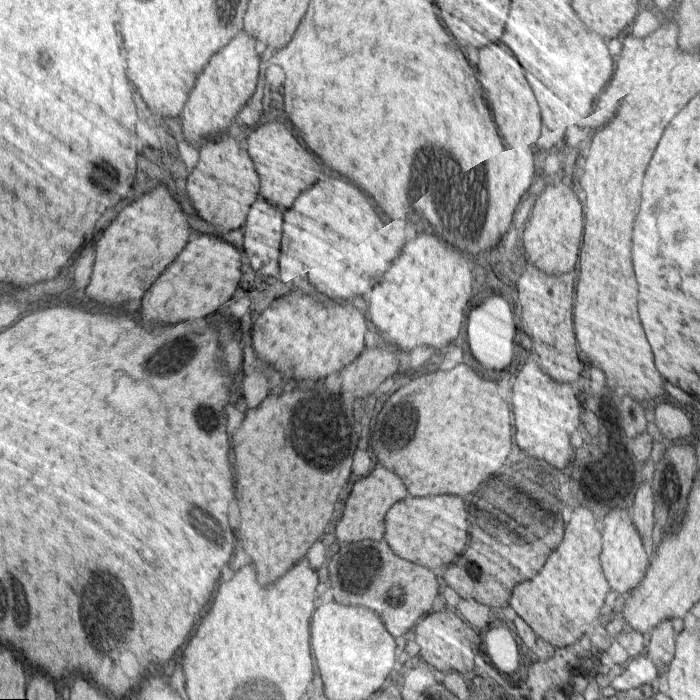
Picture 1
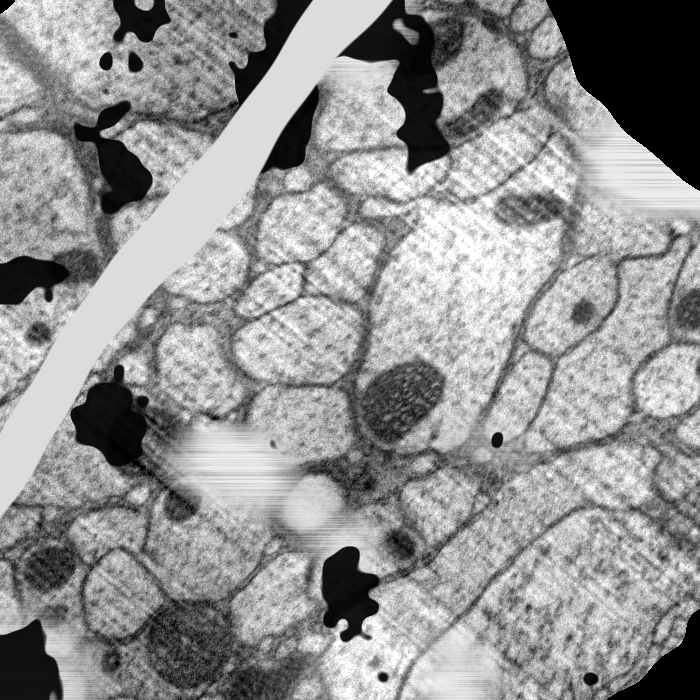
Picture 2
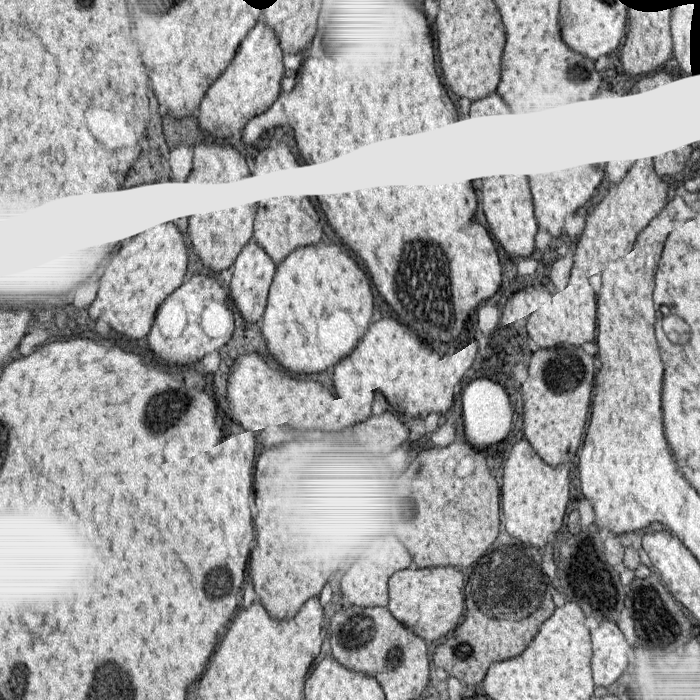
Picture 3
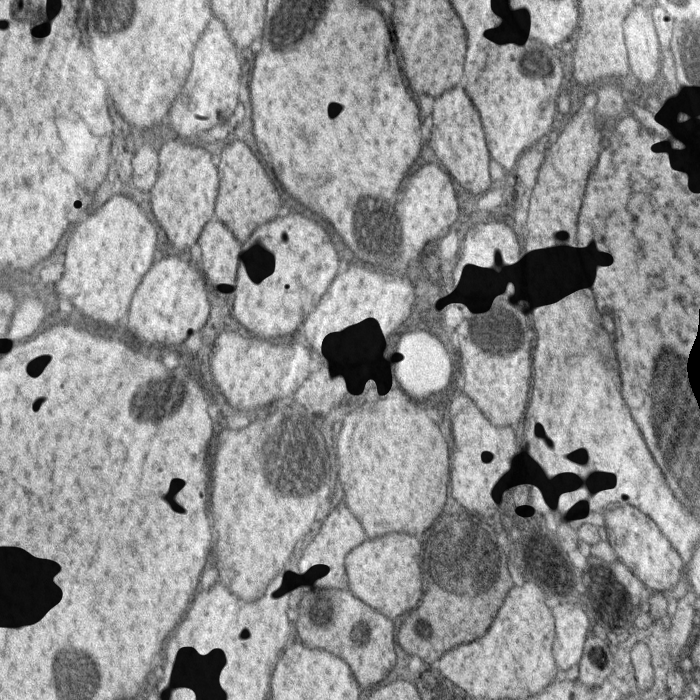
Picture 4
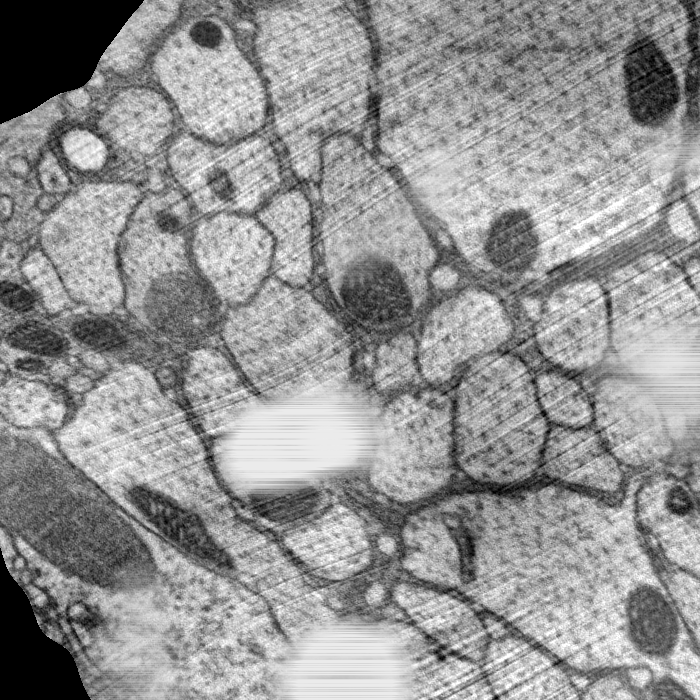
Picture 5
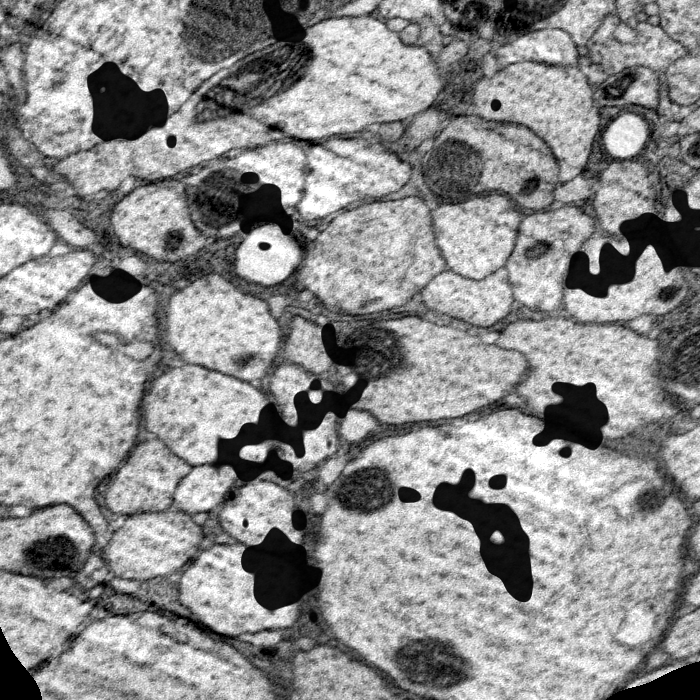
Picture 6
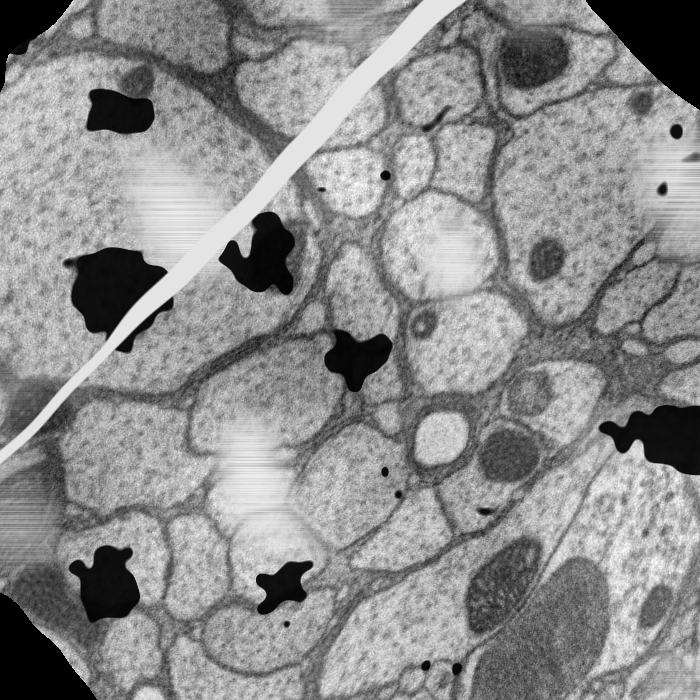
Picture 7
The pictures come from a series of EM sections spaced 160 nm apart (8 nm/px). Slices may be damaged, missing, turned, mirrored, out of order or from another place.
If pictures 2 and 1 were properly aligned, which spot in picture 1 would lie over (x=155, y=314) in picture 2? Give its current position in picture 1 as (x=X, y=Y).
(x=241, y=313)

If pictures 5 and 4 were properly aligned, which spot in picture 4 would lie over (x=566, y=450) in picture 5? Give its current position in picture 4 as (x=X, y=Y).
(x=247, y=194)

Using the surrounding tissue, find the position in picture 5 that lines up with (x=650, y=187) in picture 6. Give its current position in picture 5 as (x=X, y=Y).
(x=123, y=101)

